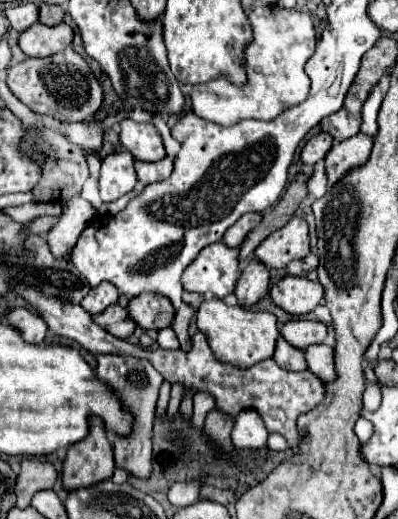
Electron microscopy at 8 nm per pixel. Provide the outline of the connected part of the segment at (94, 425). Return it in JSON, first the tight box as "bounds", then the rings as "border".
{"bounds":[62,416,112,492],"border":[[[94,416],[90,418],[88,436],[68,448],[68,456],[62,468],[62,486],[70,492],[82,486],[94,486],[94,482],[108,480],[112,474],[112,444],[106,436],[102,420]]]}

